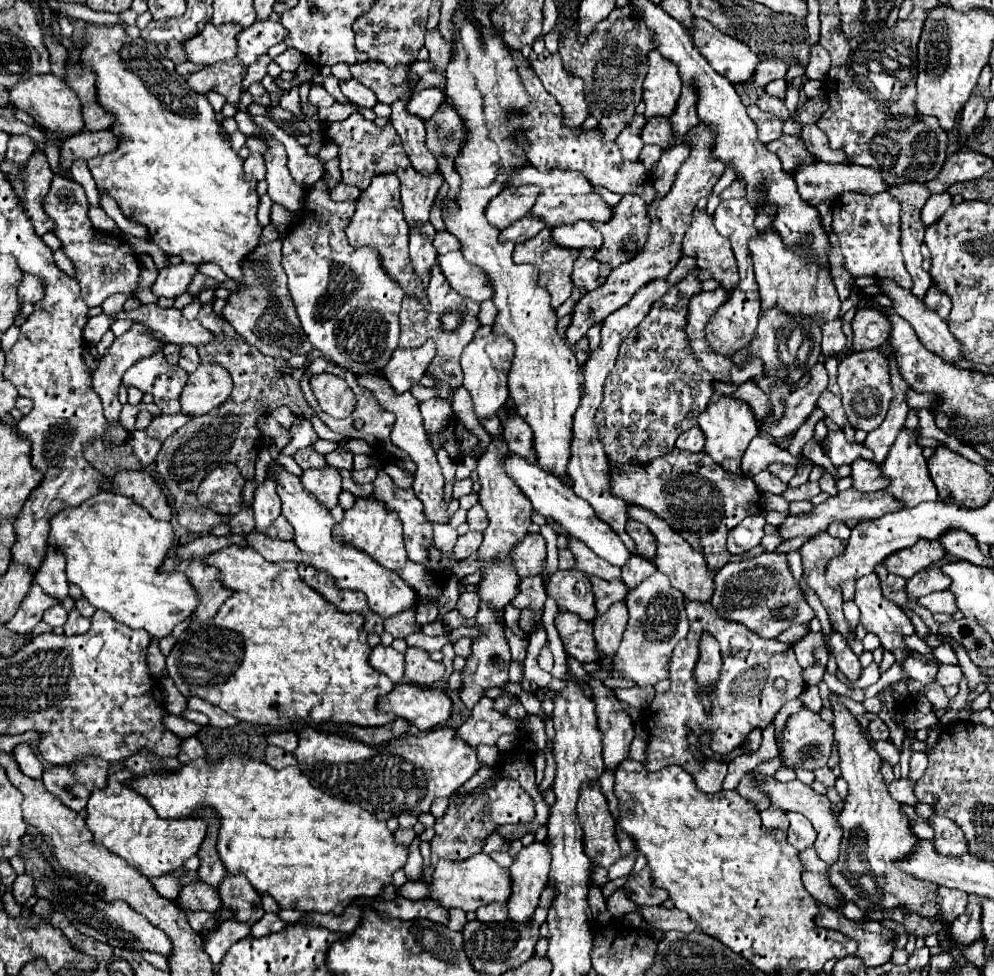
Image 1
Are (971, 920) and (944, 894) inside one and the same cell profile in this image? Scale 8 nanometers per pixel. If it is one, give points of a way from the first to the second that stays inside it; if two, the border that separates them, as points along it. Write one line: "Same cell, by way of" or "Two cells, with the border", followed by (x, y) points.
Two cells, with the border (948, 926), (953, 921), (956, 921), (961, 913), (965, 912), (968, 898), (971, 897)

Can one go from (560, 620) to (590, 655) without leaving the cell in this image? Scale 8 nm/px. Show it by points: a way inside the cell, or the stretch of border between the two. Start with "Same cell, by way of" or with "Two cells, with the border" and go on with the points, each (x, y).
Same cell, by way of (574, 651)

